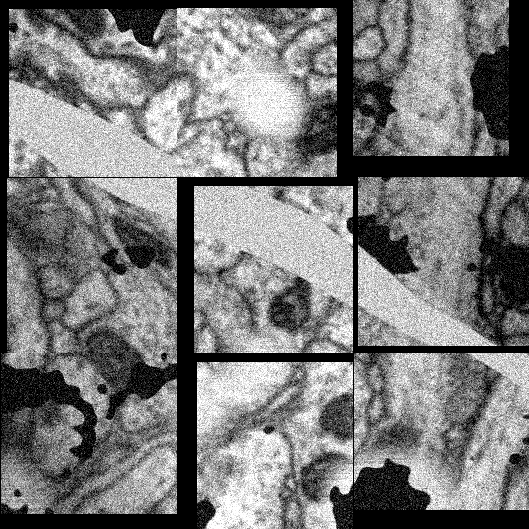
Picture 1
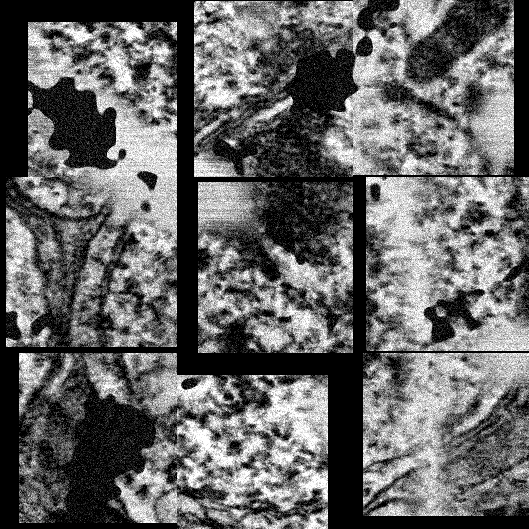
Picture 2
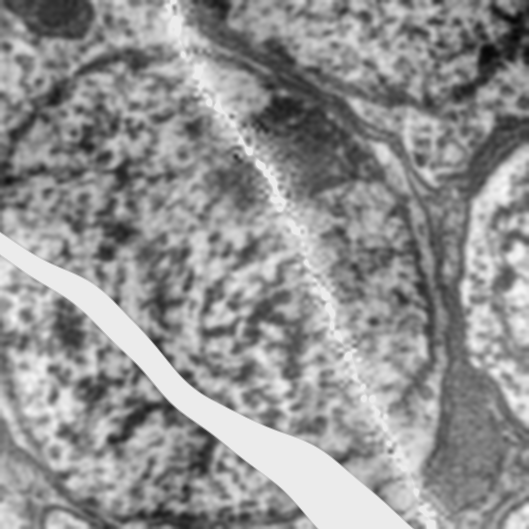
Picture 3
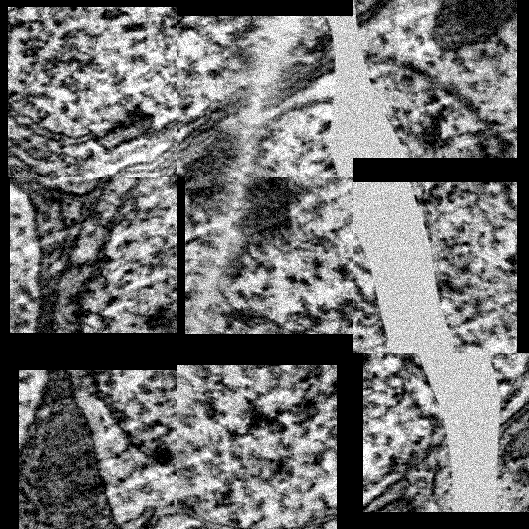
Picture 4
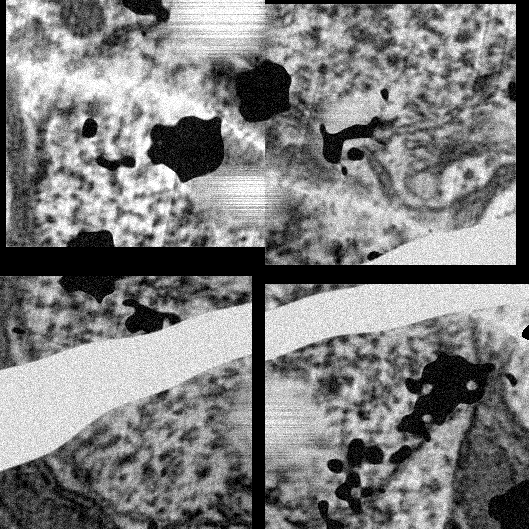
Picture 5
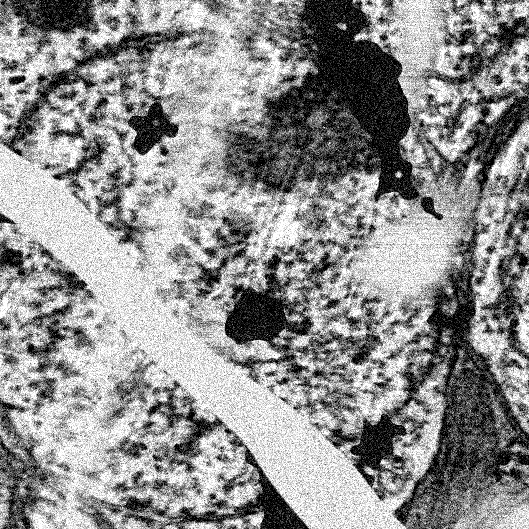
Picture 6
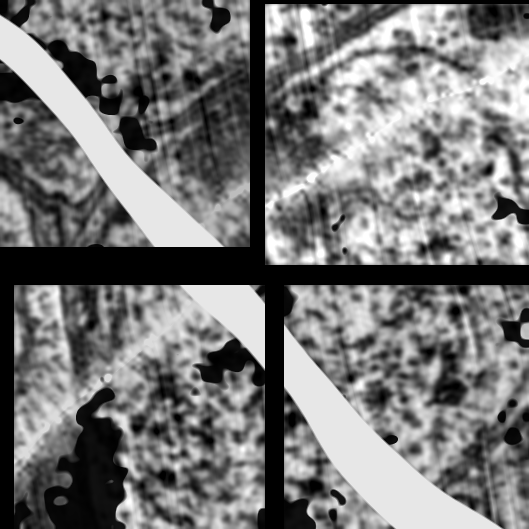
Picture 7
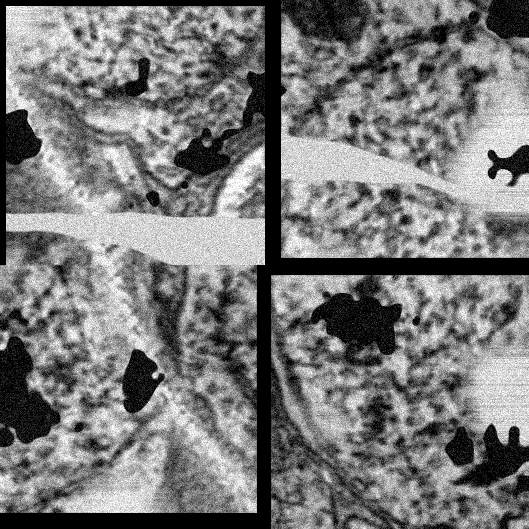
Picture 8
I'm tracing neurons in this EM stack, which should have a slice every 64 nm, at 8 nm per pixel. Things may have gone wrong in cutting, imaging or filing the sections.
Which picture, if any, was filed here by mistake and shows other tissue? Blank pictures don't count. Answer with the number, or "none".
1

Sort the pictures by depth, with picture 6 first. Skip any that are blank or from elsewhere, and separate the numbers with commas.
6, 3, 8, 7, 4, 2, 5

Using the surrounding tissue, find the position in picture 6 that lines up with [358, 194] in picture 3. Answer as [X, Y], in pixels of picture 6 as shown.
[373, 183]

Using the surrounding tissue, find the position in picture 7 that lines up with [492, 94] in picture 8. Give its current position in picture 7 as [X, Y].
[349, 102]

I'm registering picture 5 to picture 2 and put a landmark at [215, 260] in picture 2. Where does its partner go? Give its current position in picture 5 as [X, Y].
[320, 242]

